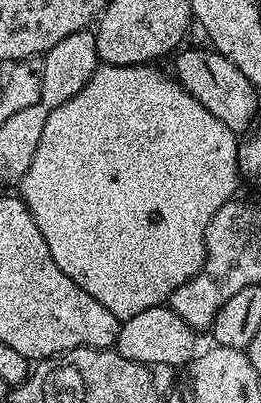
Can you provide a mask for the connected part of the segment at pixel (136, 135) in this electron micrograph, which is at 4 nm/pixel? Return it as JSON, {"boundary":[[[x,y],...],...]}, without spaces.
{"boundary":[[[145,63],[142,65],[107,65],[99,64],[95,73],[88,79],[88,83],[84,88],[75,95],[74,98],[68,99],[67,102],[60,107],[56,107],[47,117],[47,123],[44,124],[44,131],[40,137],[40,143],[36,149],[36,153],[32,158],[31,166],[21,179],[20,196],[23,203],[28,207],[28,211],[36,219],[36,227],[40,231],[40,235],[44,235],[44,243],[48,243],[48,251],[52,251],[52,259],[56,259],[56,267],[60,267],[60,271],[64,271],[64,275],[68,275],[68,279],[72,279],[72,283],[76,283],[84,291],[88,291],[88,295],[92,295],[92,299],[96,299],[96,303],[100,303],[100,307],[108,307],[108,311],[112,311],[112,315],[117,317],[119,322],[127,321],[132,315],[140,315],[140,311],[148,311],[148,307],[156,307],[163,303],[169,302],[170,297],[176,291],[176,287],[180,287],[184,283],[188,283],[188,279],[192,279],[202,269],[202,265],[206,262],[206,228],[212,219],[212,215],[216,215],[216,211],[220,211],[222,201],[218,193],[226,193],[222,195],[230,195],[234,188],[240,182],[240,141],[239,138],[228,128],[220,119],[216,119],[216,115],[212,115],[204,108],[201,103],[195,99],[188,91],[184,91],[182,84],[178,82],[169,72],[166,73],[154,63]]]}

